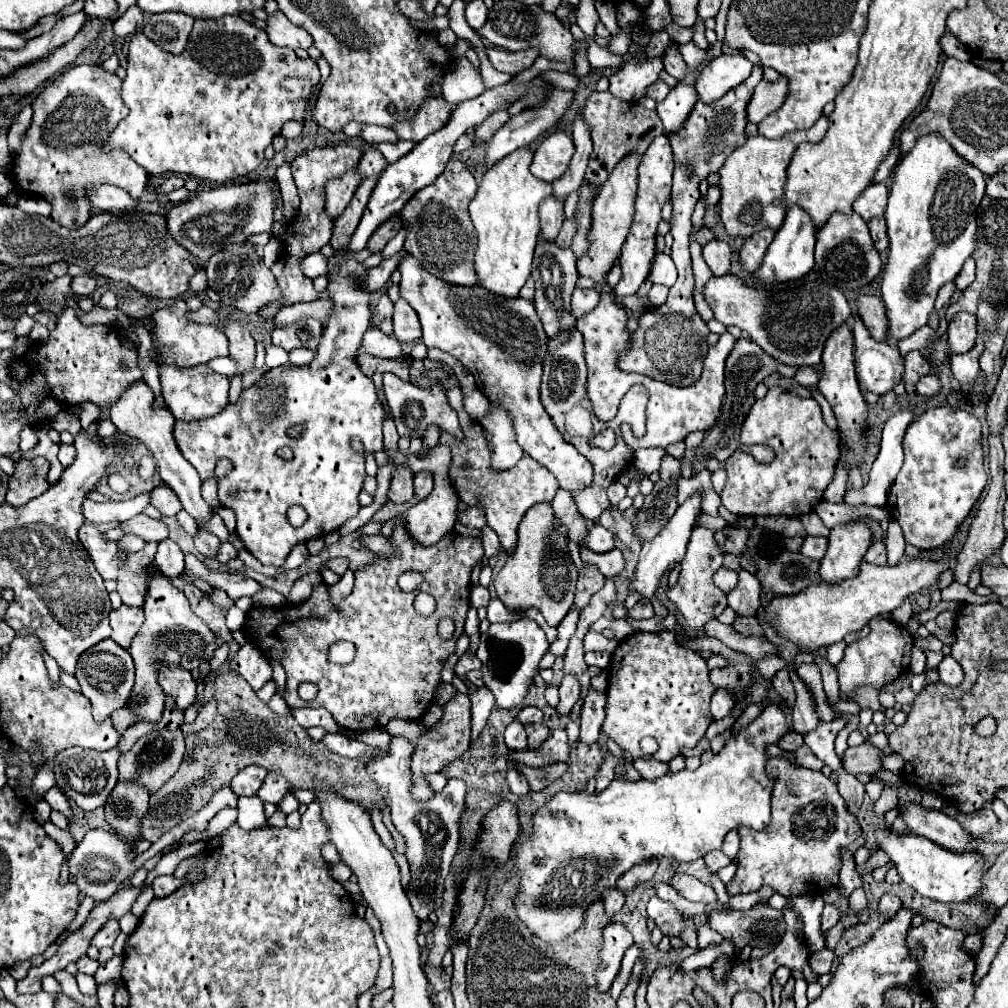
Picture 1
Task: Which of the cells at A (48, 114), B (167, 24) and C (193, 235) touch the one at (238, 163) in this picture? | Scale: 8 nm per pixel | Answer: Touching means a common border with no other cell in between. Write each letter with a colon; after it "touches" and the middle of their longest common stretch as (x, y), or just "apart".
A: touches (114, 128)
B: touches (166, 50)
C: touches (224, 183)

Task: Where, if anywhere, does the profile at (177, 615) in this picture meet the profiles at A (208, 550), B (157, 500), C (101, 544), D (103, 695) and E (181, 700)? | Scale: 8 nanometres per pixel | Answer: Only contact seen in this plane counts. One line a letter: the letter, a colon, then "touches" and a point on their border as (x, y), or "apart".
A: apart
B: apart
C: touches (146, 582)
D: touches (134, 678)
E: touches (168, 668)

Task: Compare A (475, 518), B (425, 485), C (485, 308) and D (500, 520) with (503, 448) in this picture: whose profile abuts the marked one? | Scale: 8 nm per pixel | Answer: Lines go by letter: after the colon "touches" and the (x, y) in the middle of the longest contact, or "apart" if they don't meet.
A: apart
B: apart
C: touches (511, 423)
D: touches (490, 452)

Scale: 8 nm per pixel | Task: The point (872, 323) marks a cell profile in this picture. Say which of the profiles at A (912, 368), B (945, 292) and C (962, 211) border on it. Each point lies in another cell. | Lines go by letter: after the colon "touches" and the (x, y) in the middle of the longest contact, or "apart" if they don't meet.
A: apart
B: apart
C: touches (886, 317)

